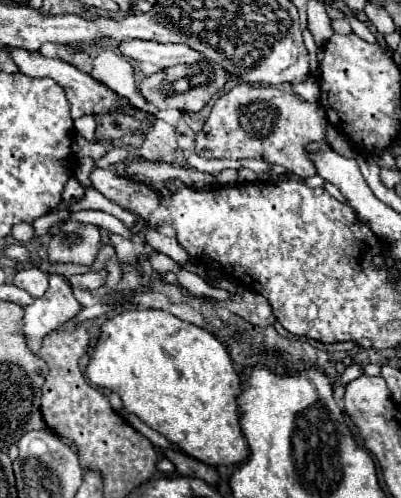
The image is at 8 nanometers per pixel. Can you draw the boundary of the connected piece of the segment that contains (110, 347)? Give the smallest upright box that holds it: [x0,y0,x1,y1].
[87,309,249,465]

